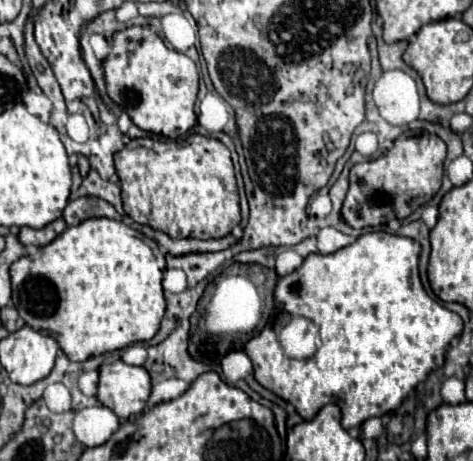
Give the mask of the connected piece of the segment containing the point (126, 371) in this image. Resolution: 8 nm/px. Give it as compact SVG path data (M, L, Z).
M116 360L100 368L98 400L122 420L144 410L150 390L152 380L144 366L130 366Z

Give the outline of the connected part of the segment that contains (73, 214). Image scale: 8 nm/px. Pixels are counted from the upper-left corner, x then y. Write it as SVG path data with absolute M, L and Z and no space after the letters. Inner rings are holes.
M82 196L82 198L70 200L68 206L64 208L66 224L80 224L80 222L84 222L88 218L96 218L96 216L122 220L122 216L110 204L106 204L106 200L96 198L96 196Z

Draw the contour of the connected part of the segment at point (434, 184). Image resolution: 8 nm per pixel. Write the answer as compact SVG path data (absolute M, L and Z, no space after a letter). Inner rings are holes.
M406 130L394 140L394 146L384 156L356 164L350 170L350 190L340 210L342 220L352 228L374 228L384 224L384 218L390 216L404 220L418 206L430 202L440 190L444 160L446 144L442 138L426 130Z

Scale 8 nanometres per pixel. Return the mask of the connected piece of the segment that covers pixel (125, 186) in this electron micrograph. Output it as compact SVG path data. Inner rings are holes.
M190 134L186 138L169 140L166 137L144 136L130 140L116 156L116 174L122 186L122 202L124 212L138 222L150 228L156 228L170 238L224 238L232 232L234 226L240 224L240 204L238 204L238 188L234 178L234 166L230 158L230 150L216 138Z

